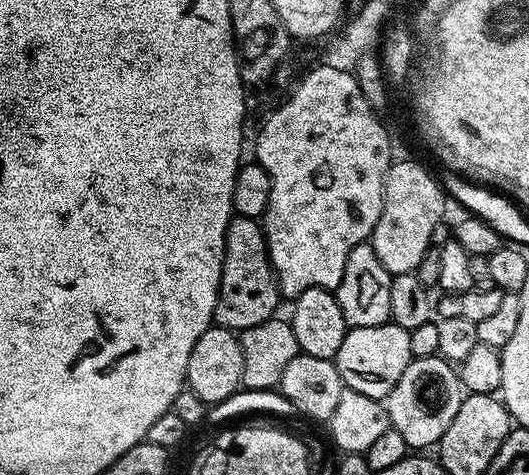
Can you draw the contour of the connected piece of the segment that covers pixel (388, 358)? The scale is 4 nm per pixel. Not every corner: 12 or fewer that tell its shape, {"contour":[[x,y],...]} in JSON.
{"contour":[[350,328],[335,364],[346,389],[381,401],[414,355],[410,330]]}

